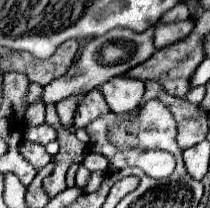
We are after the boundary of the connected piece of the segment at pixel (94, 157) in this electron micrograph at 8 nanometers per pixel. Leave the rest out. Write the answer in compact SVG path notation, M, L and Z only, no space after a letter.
M90 152L84 162L82 162L90 172L94 170L100 170L100 172L106 172L108 170L108 160L102 156L102 154L96 154L96 152Z

